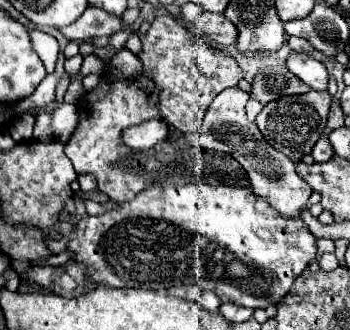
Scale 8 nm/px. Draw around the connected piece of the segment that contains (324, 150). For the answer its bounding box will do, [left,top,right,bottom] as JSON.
[311,136,333,162]

